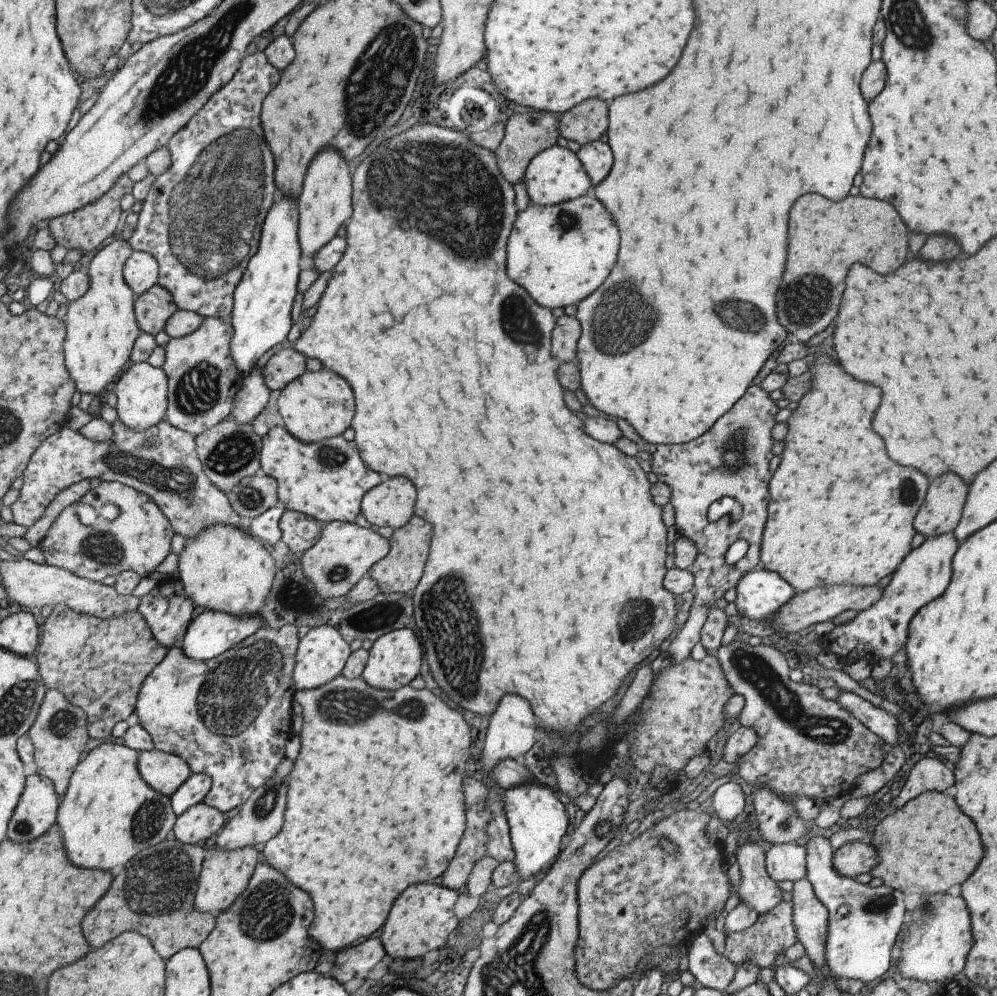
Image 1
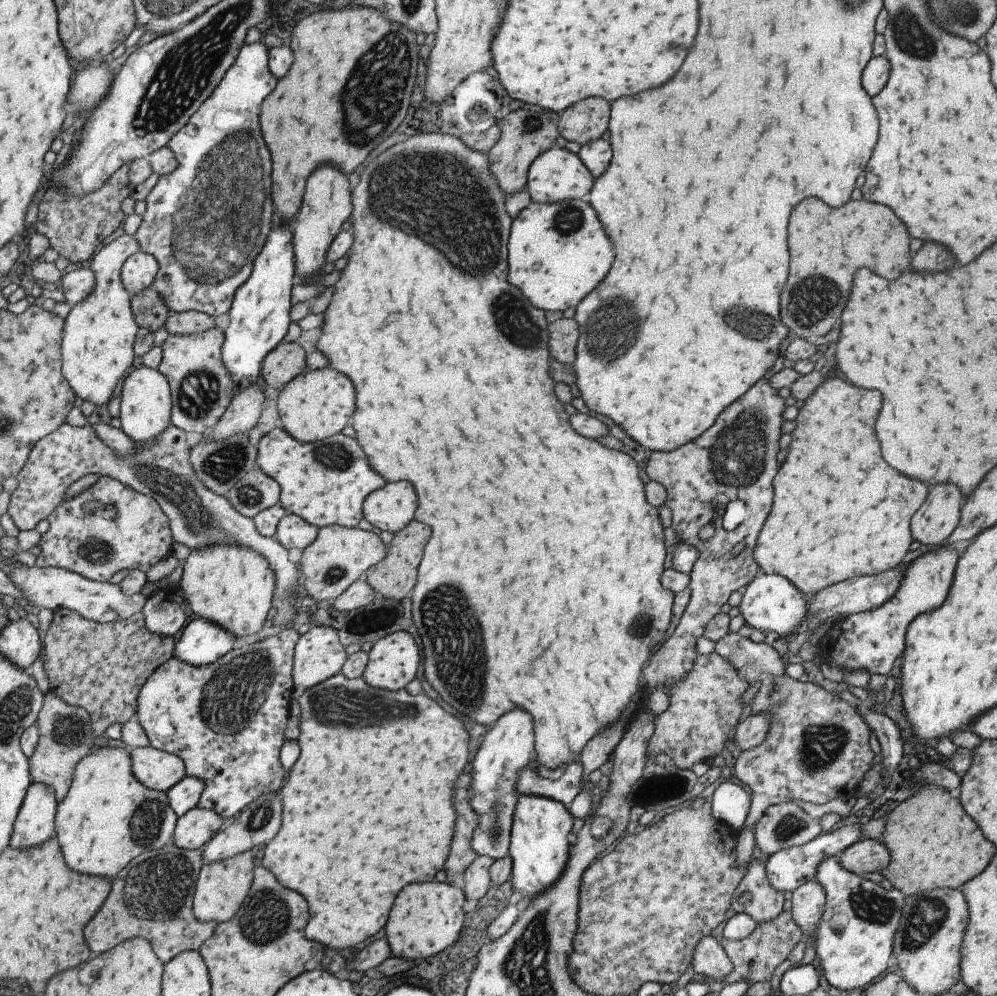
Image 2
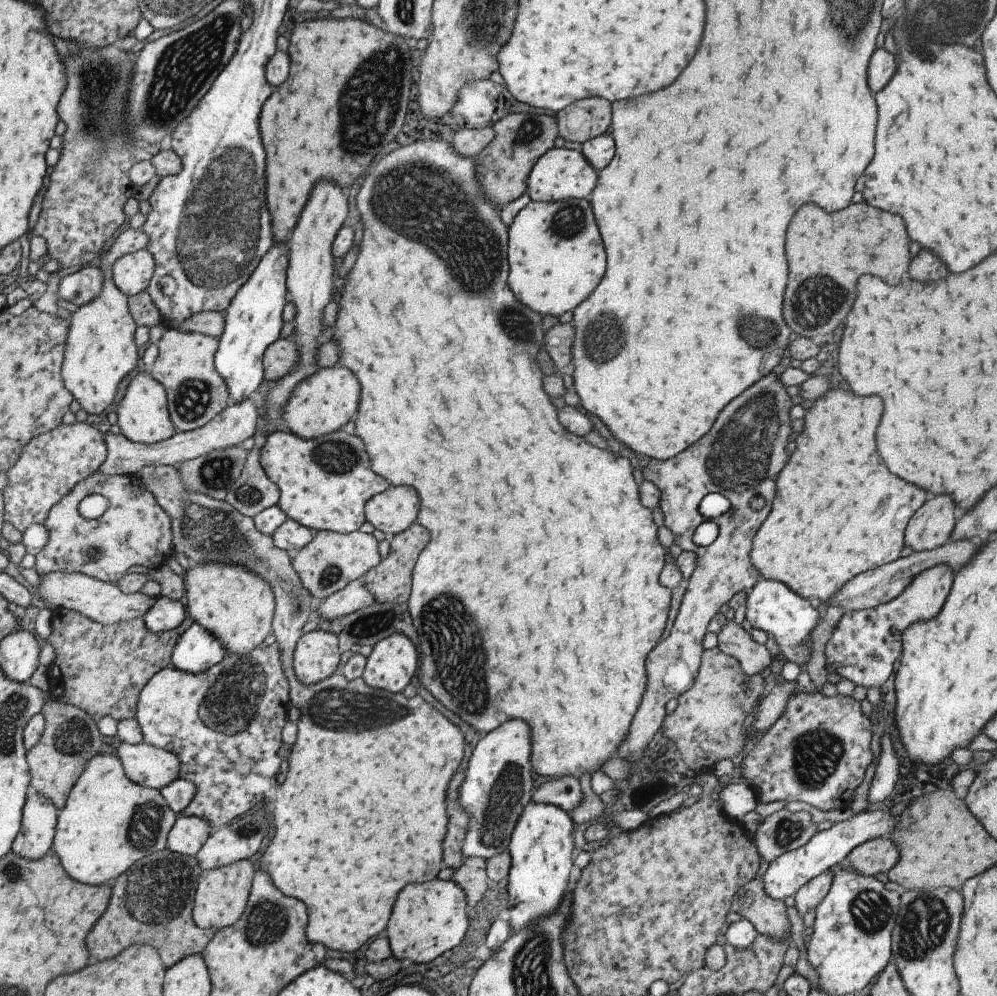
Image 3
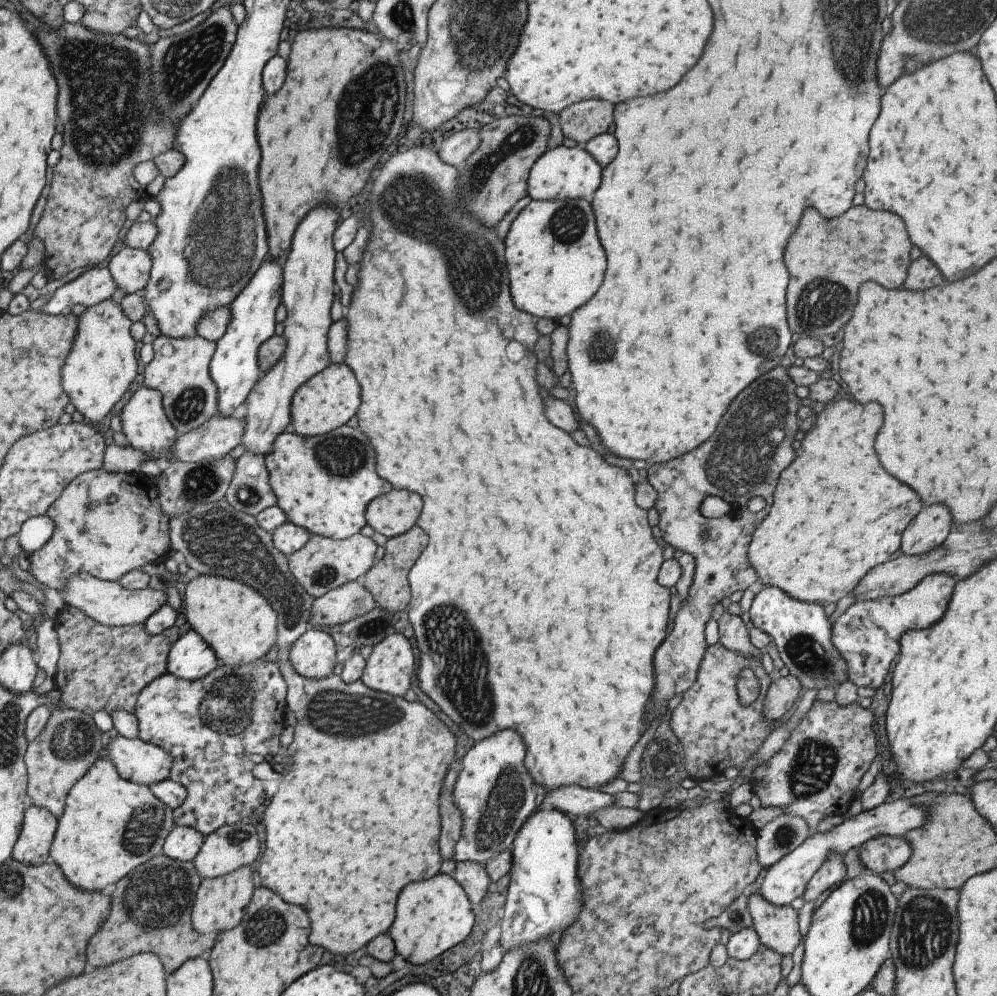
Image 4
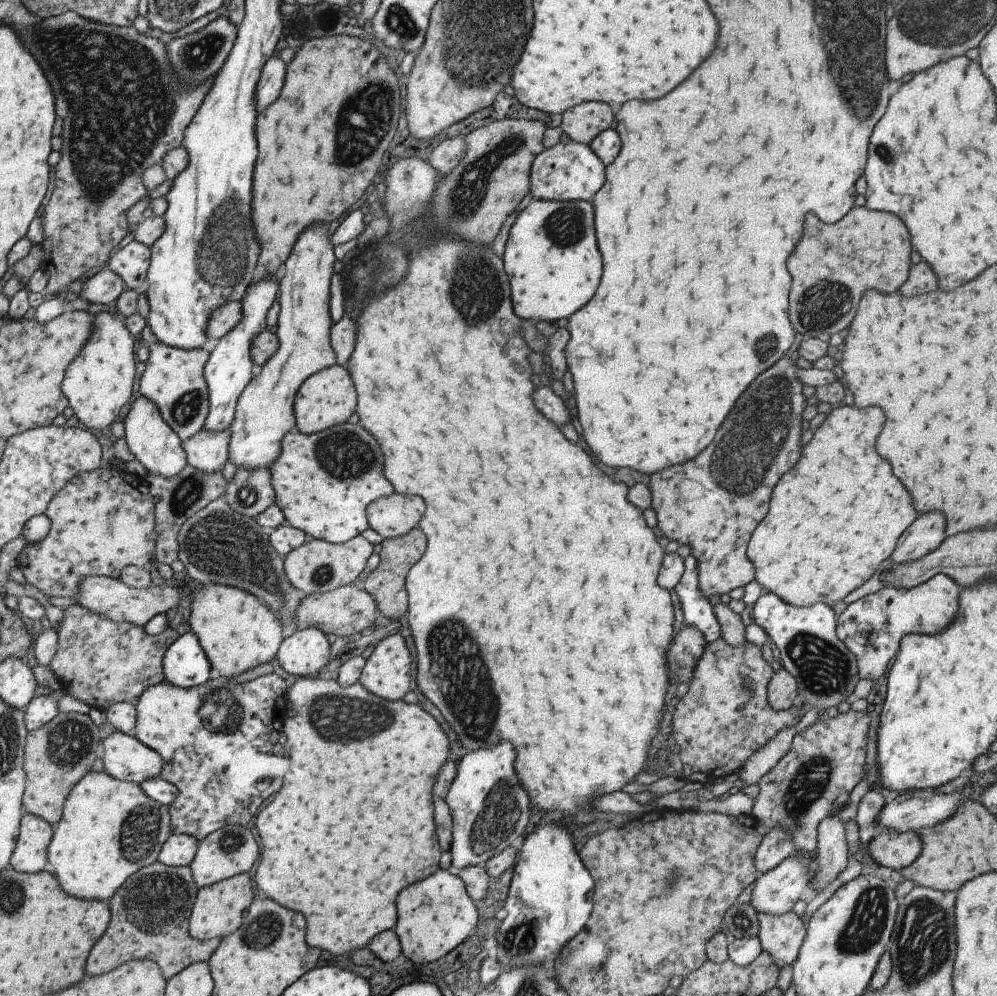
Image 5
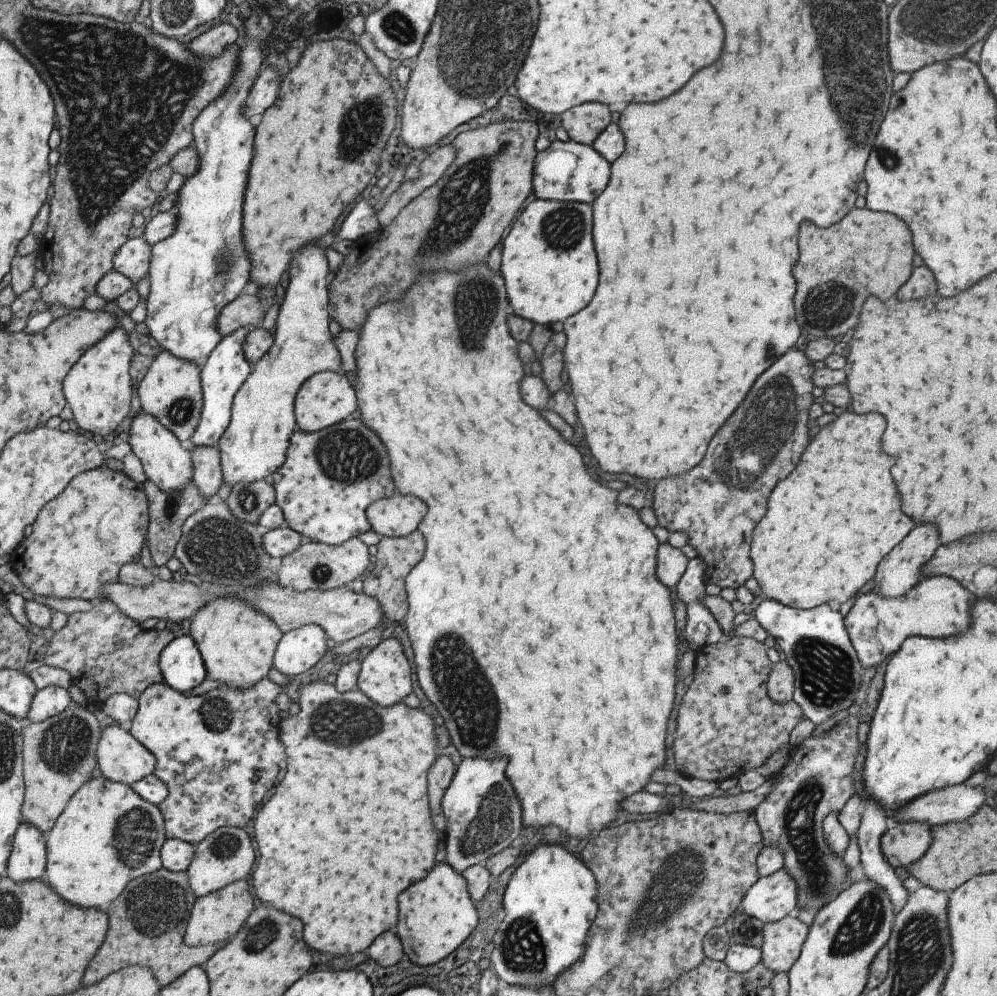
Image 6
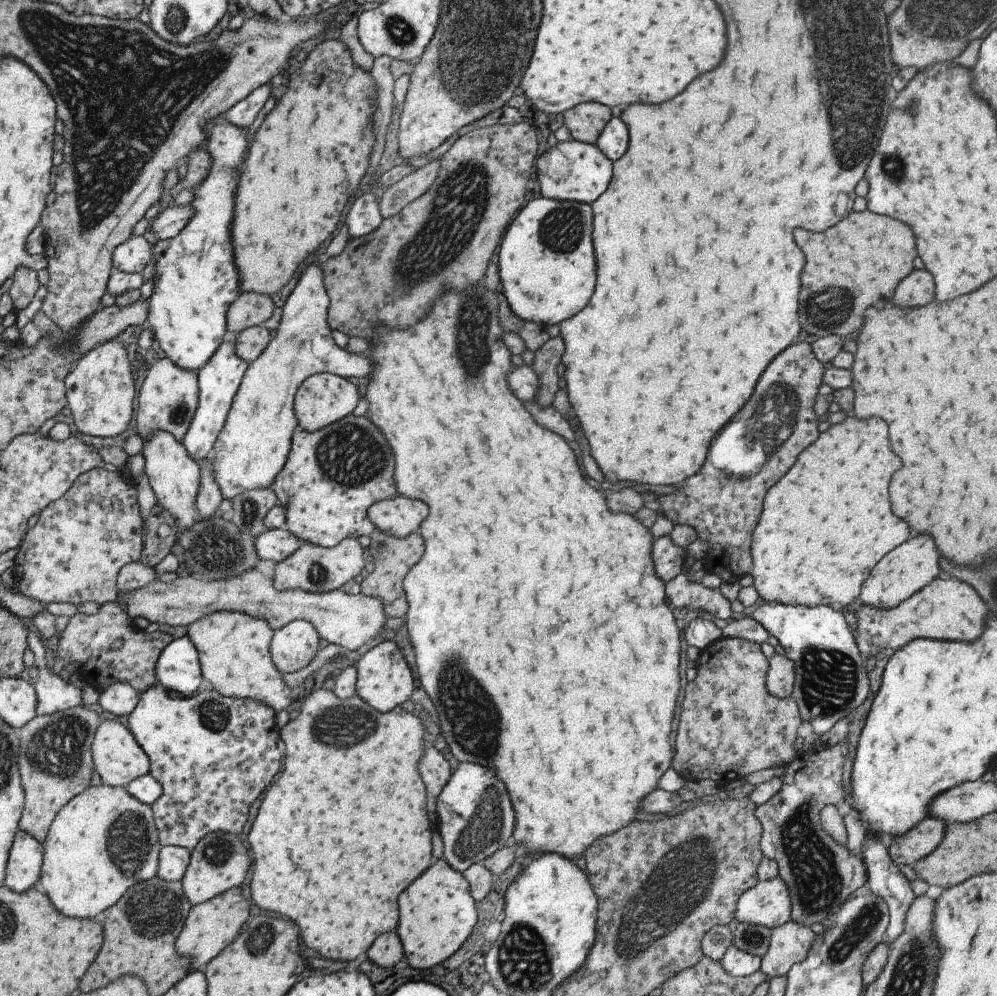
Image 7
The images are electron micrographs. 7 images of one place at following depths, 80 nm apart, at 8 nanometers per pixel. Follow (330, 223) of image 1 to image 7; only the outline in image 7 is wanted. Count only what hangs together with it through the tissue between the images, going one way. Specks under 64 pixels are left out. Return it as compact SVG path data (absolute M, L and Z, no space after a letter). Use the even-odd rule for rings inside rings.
M309 264L300 273L293 289L281 306L281 318L275 331L275 336L267 343L261 354L248 363L242 376L237 392L233 397L223 428L218 432L212 446L212 473L222 498L231 500L241 491L254 488L269 487L274 482L276 474L285 464L290 449L293 431L298 428L293 410L294 394L299 385L308 376L317 373L333 373L340 377L364 377L372 373L374 365L365 354L348 353L339 348L331 339L331 330L326 321L328 296L323 284L322 270L317 264Z

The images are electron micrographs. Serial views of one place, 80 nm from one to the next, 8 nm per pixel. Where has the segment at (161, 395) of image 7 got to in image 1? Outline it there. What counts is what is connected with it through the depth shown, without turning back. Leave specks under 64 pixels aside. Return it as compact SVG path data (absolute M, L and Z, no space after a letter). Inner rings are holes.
M202 317L201 324L193 332L167 341L160 369L167 381L164 419L169 424L197 436L230 414L233 397L243 381L230 355L232 334L233 327L219 317Z

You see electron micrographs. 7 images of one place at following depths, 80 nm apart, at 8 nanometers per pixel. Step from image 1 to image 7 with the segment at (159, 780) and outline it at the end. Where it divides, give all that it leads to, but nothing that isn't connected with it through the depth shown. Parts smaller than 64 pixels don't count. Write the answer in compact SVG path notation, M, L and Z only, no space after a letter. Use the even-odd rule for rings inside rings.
M105 720L98 724L94 732L94 739L90 744L90 753L94 769L98 772L103 784L124 787L128 782L148 774L147 755L135 742L130 730L119 722Z

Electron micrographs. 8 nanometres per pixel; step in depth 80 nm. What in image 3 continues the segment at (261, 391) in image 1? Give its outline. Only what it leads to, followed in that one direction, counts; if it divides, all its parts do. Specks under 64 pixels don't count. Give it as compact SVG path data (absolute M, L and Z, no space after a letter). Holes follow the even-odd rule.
M248 399L241 400L237 404L231 403L224 410L221 410L219 414L213 416L213 419L209 420L205 426L188 432L177 432L167 440L157 441L149 445L130 442L121 434L105 434L106 458L92 474L133 475L135 472L139 472L141 468L145 468L145 466L173 466L197 458L203 453L237 446L237 444L241 444L254 434L258 411L253 406L253 402Z

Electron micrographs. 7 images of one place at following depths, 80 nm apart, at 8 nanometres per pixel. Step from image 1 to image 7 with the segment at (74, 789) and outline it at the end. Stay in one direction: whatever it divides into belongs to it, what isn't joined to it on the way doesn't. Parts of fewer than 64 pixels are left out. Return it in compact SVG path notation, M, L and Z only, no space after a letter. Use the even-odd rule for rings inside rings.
M106 784L88 786L73 796L53 817L42 843L42 865L37 888L65 916L93 918L107 906L115 904L127 888L150 879L158 869L158 830L150 805L133 798L124 787Z

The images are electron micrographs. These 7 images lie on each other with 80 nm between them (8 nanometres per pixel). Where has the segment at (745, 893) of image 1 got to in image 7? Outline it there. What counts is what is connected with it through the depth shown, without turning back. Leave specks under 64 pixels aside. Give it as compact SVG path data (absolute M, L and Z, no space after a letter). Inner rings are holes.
M791 918L786 923L781 924L781 926L773 927L770 930L767 950L760 958L759 970L764 975L767 975L768 978L785 976L793 964L801 962L805 958L813 937L814 933L809 929L809 926L795 922Z

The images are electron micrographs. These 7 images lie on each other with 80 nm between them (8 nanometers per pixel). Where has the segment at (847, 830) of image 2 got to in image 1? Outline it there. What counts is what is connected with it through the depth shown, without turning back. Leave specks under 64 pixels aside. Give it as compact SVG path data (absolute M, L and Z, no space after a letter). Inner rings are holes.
M773 843L764 852L764 869L771 880L803 879L806 873L805 849L802 843Z

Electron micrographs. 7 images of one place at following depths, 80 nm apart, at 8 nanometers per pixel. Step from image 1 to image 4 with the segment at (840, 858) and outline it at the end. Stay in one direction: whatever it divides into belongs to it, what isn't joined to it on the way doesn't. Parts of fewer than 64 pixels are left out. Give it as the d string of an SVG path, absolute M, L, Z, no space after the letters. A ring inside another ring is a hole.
M878 836L859 845L857 856L874 875L899 868L909 856L908 842L901 837Z

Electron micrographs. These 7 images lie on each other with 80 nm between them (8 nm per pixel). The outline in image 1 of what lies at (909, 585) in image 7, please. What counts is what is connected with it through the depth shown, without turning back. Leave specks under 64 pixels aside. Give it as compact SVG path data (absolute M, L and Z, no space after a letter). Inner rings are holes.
M953 472L933 478L914 516L915 532L927 538L952 531L958 523L966 494L967 486L959 476L953 476Z

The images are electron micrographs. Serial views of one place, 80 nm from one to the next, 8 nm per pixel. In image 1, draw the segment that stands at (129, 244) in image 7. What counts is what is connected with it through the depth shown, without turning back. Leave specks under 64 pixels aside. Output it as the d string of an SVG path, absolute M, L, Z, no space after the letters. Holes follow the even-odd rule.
M133 250L124 262L122 277L135 297L155 285L157 275L158 262L146 252Z

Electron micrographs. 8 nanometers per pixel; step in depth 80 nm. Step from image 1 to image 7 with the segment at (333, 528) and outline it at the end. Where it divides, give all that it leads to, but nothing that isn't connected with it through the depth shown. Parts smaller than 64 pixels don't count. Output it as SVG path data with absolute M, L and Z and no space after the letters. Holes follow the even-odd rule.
M347 537L332 547L303 543L287 558L275 565L273 586L277 590L299 589L312 593L324 593L339 589L345 582L358 579L368 569L368 560L363 557L363 548L356 538Z

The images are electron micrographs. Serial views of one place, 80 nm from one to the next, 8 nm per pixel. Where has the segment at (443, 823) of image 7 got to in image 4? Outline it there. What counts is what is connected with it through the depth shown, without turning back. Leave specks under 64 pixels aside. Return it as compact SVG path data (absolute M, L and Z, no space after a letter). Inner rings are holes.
M503 730L474 744L459 760L456 766L458 775L452 792L453 804L460 810L462 816L460 837L453 849L453 860L456 863L471 861L483 867L490 858L508 850L521 823L533 812L535 789L531 776L523 766L523 756L525 756L525 744L521 736L515 730Z

